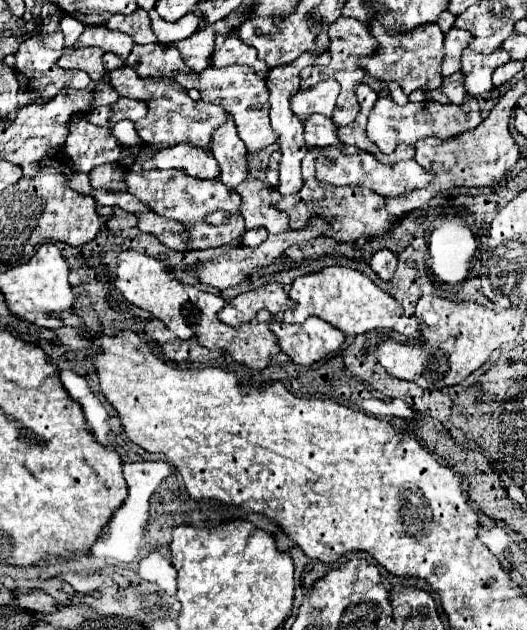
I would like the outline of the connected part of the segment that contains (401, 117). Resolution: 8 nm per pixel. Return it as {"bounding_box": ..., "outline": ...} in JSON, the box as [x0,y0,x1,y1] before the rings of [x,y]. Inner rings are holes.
{"bounding_box":[367,97,481,153],"outline":[[[379,97],[373,111],[369,113],[367,123],[367,137],[379,147],[381,153],[393,153],[399,143],[415,145],[419,139],[425,137],[437,137],[441,141],[453,139],[463,135],[465,131],[475,129],[481,123],[481,111],[477,105],[477,99],[469,97],[463,105],[441,105],[437,101],[421,101],[421,103],[407,103],[405,107],[395,105],[389,97]]]}

